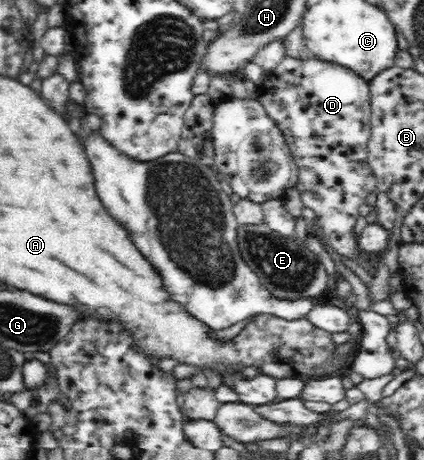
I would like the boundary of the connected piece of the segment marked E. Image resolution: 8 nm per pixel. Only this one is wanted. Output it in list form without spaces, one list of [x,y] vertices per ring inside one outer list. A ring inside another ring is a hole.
[[[266,223],[259,224],[245,224],[237,226],[238,229],[238,244],[242,252],[242,258],[246,260],[246,264],[258,275],[260,282],[278,298],[285,298],[286,300],[298,300],[299,298],[314,298],[320,295],[325,295],[329,290],[329,275],[324,268],[324,265],[317,259],[308,247],[299,245],[295,238],[282,239],[280,234],[274,232]]]

